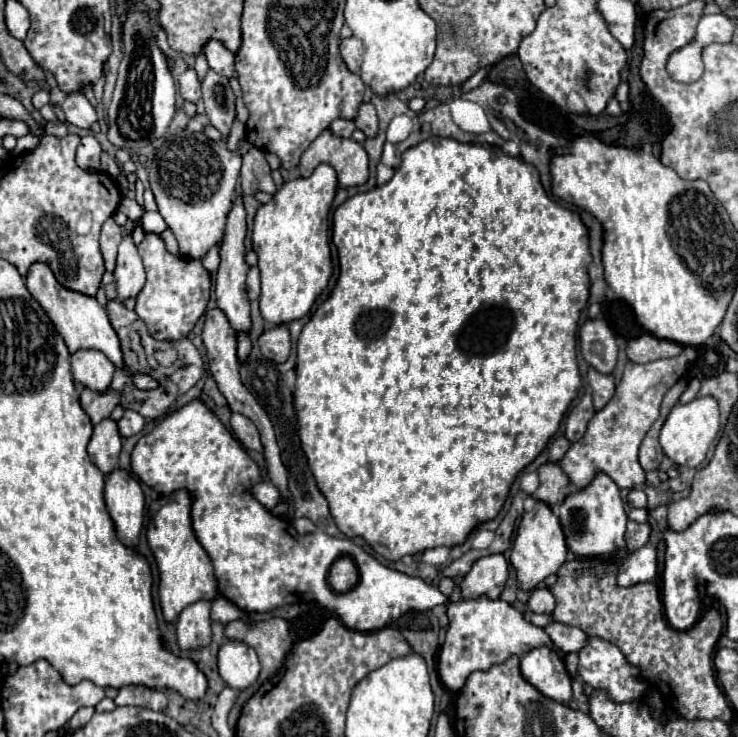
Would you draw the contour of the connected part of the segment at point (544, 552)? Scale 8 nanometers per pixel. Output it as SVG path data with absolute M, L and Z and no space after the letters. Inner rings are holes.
M538 501L536 507L522 517L512 545L512 553L510 553L510 565L516 569L518 587L522 591L532 591L548 575L560 569L560 565L566 561L566 555L568 555L568 549L566 549L566 541L564 541L564 533L558 517L552 513L552 509L546 503Z

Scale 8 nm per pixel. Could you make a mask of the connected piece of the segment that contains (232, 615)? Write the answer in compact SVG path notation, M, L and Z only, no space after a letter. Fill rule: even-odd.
M222 597L212 601L212 609L210 609L210 619L212 621L218 621L218 623L226 625L226 621L236 621L240 615L242 615L242 611L236 605L232 605L230 601L226 601Z

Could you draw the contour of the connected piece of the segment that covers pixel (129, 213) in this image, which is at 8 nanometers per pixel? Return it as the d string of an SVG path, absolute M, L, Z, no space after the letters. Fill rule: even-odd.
M124 197L122 199L122 203L120 203L120 207L118 207L128 219L136 219L136 217L140 217L142 215L142 207L136 203L136 201L132 201L132 199L128 199L128 197Z

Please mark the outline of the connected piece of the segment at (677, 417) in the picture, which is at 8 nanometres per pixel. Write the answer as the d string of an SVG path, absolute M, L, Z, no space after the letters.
M696 397L692 403L686 405L676 405L662 431L660 431L660 447L664 455L676 465L676 467L698 467L704 459L706 453L712 445L712 441L718 435L720 427L720 413L718 413L718 403L714 397Z

